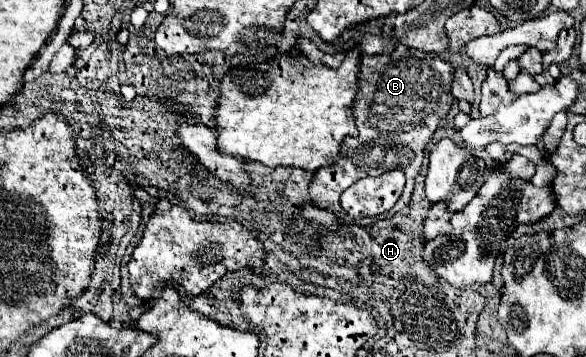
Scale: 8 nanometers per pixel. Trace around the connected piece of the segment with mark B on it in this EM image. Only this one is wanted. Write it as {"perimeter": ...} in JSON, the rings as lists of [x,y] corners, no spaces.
{"perimeter":[[[397,43],[391,53],[363,57],[359,95],[353,109],[359,137],[345,137],[341,145],[341,159],[335,165],[321,167],[313,173],[313,183],[309,189],[313,203],[341,217],[343,213],[339,205],[339,195],[347,187],[369,175],[383,175],[393,169],[403,169],[405,177],[409,177],[405,185],[407,205],[413,193],[415,177],[421,171],[423,149],[453,105],[451,81],[453,67],[447,61],[433,53],[413,51],[403,43]]]}

